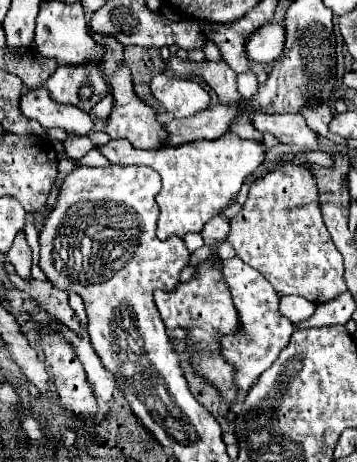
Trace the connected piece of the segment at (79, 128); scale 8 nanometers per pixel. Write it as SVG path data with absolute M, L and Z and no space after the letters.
M43 86L21 96L21 112L27 118L37 120L43 128L63 128L67 134L87 136L95 128L85 110L51 100L49 90Z

